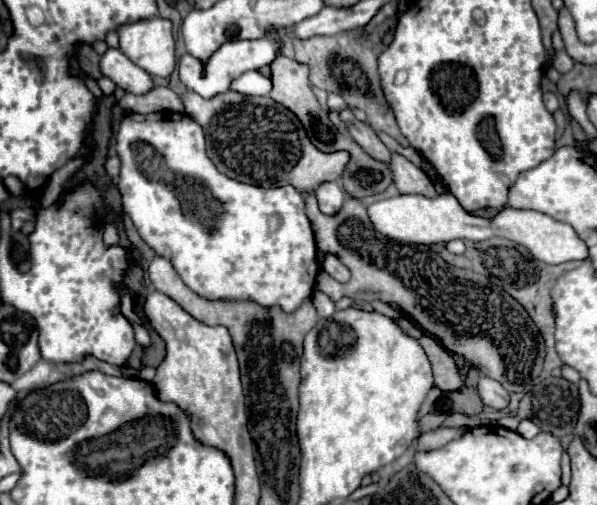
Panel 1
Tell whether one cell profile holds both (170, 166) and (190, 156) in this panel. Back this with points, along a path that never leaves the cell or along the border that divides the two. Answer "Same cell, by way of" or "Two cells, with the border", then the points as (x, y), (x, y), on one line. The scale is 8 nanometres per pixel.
Same cell, by way of (181, 164)

